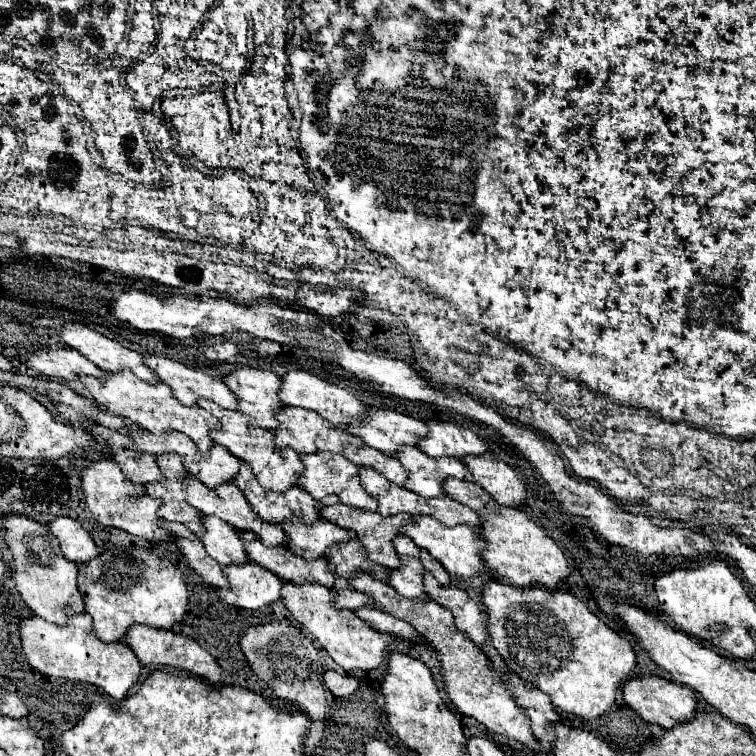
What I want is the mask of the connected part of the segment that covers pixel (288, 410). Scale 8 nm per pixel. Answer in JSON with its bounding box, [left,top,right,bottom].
[274,406,332,456]

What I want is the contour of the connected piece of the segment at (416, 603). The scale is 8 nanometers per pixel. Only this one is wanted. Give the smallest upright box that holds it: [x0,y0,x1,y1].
[352,574,538,748]

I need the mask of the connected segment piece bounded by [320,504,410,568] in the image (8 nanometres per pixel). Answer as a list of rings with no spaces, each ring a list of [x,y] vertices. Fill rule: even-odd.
[[[334,504],[334,506],[324,506],[320,510],[320,518],[326,520],[326,522],[332,522],[340,528],[348,528],[352,532],[356,532],[356,538],[358,542],[366,548],[368,552],[368,558],[376,564],[382,564],[386,568],[398,568],[400,566],[400,558],[396,556],[394,552],[394,536],[400,534],[400,528],[404,524],[410,524],[410,516],[408,514],[396,514],[396,516],[380,516],[378,512],[366,512],[366,510],[360,510],[360,508],[352,508],[352,506],[344,506],[344,504]]]

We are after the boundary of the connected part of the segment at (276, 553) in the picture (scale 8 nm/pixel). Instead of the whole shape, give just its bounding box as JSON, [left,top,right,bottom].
[240,530,332,588]

